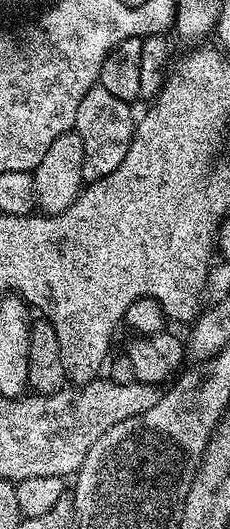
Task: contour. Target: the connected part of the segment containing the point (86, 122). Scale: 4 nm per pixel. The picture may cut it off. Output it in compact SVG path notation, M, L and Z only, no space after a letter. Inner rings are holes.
M98 84L92 86L86 96L82 96L74 130L80 135L84 149L82 180L85 184L106 180L106 176L110 176L110 172L115 172L118 164L122 164L136 131L137 119L134 114L132 118L132 109L129 103L118 100L118 96L106 92L106 88Z

